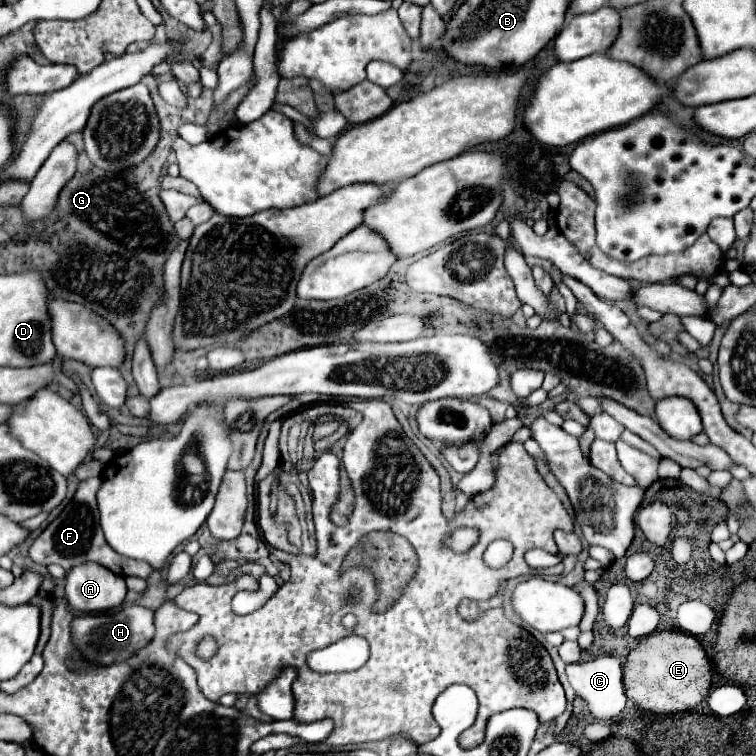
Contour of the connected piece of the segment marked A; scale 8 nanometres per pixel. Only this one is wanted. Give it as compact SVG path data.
M97 563L77 565L65 577L65 599L75 613L119 609L125 603L125 595L125 579Z

